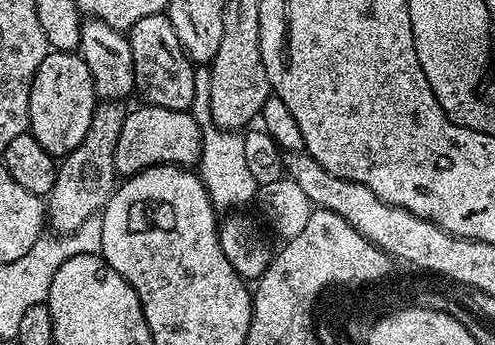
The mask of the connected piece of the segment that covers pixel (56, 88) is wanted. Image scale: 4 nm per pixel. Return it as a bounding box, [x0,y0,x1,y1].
[29,51,97,158]

